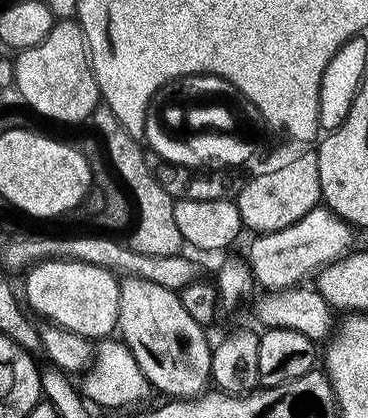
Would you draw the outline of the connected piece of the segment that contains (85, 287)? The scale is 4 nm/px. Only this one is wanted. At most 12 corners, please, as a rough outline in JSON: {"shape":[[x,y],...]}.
{"shape":[[38,260],[24,304],[88,339],[117,329],[112,272]]}

